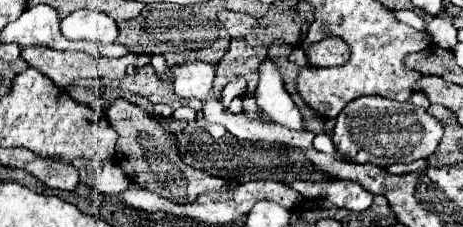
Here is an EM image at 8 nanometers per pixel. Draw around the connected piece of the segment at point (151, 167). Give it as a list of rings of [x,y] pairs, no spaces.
[[[116,100],[108,112],[108,122],[112,128],[118,132],[118,142],[116,142],[116,164],[140,186],[170,198],[174,202],[192,202],[198,194],[208,192],[208,190],[222,190],[224,186],[230,186],[230,182],[216,178],[208,172],[196,170],[190,164],[182,162],[178,154],[178,144],[176,138],[166,132],[160,122],[150,116],[146,110],[140,110],[138,106],[126,102],[126,100]]]

